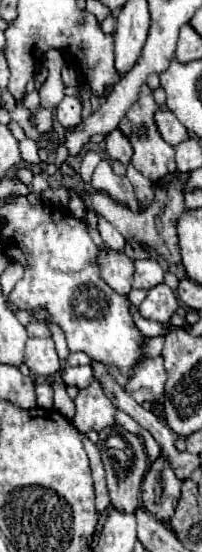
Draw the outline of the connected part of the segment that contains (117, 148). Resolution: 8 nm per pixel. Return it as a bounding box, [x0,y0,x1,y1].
[105,129,133,165]

